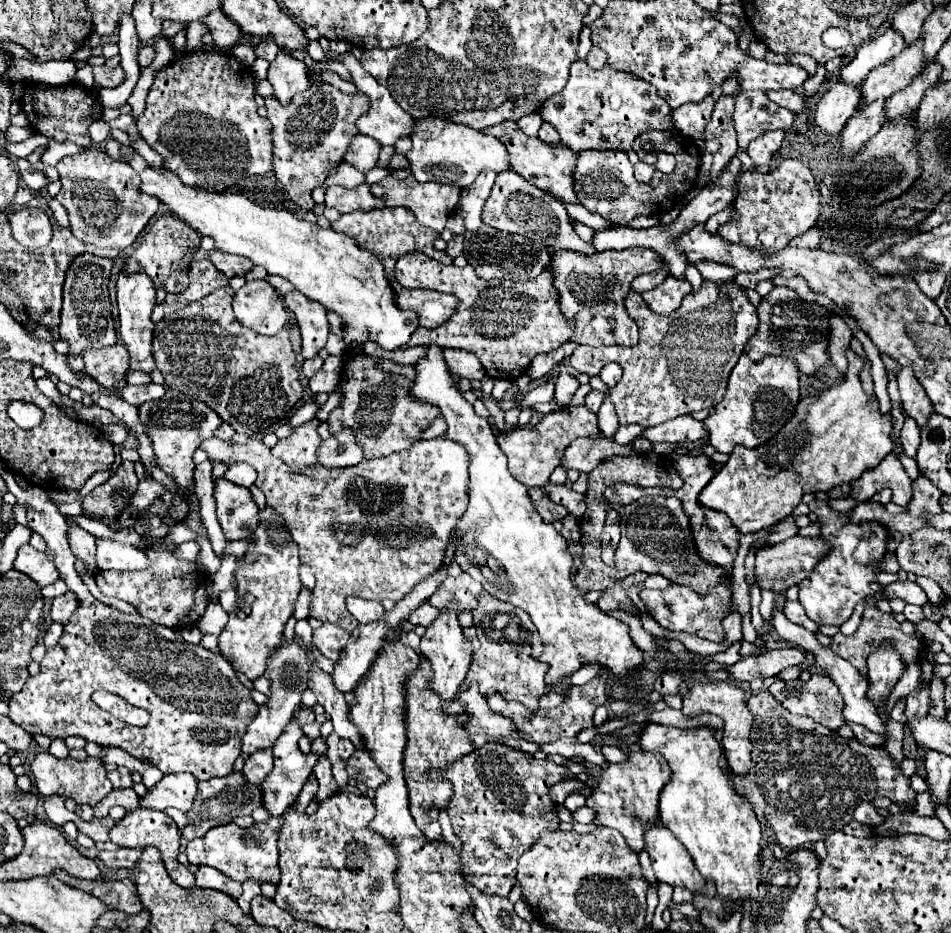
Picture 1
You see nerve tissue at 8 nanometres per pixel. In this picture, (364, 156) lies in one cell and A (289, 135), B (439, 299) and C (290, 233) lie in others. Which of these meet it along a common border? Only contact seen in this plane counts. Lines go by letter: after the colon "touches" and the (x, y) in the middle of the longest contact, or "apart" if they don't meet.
A: touches (344, 152)
B: apart
C: apart

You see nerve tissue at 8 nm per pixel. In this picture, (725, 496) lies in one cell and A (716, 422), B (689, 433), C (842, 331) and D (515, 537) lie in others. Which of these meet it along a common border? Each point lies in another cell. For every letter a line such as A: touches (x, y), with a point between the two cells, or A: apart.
A: touches (772, 436)
B: apart
C: touches (846, 359)
D: apart

